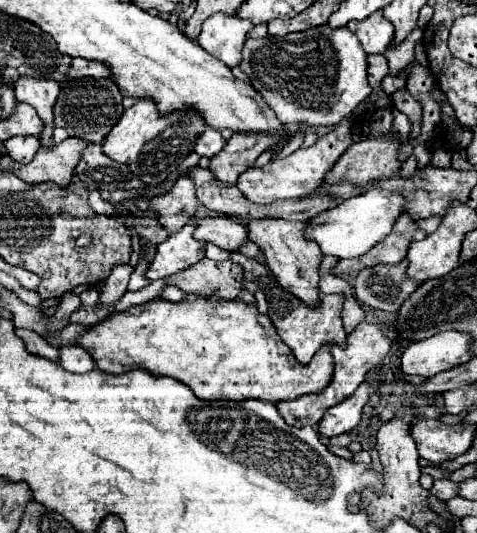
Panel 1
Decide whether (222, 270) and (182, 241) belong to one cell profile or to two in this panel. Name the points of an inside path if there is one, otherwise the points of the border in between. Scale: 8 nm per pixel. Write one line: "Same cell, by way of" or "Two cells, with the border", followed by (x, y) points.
Two cells, with the border (165, 278), (195, 265), (205, 256)

